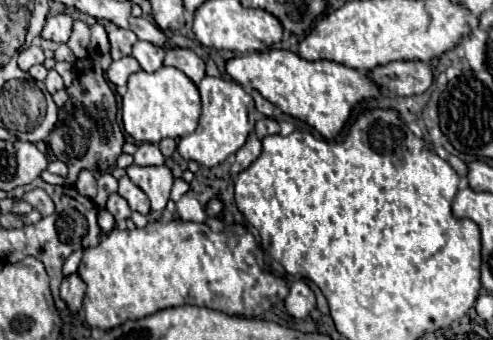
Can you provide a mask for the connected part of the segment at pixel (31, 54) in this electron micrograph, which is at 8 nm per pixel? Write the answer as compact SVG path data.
M32 45L30 49L24 49L18 55L18 65L20 65L22 71L28 71L32 65L38 65L38 63L44 63L44 61L46 61L44 51L38 45Z

